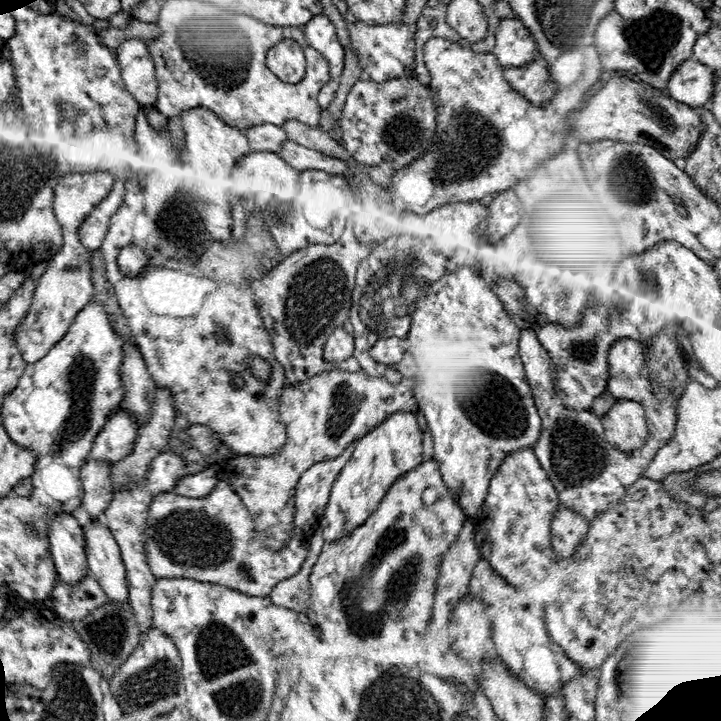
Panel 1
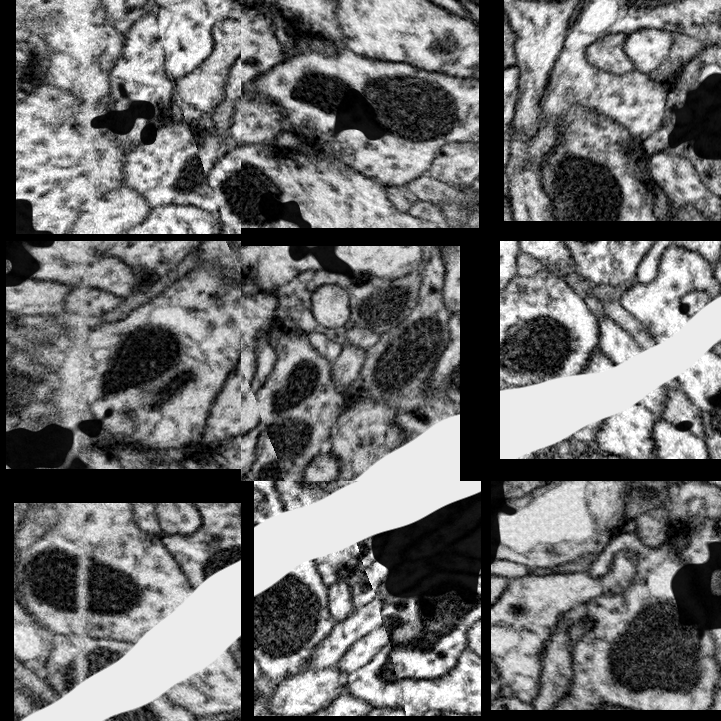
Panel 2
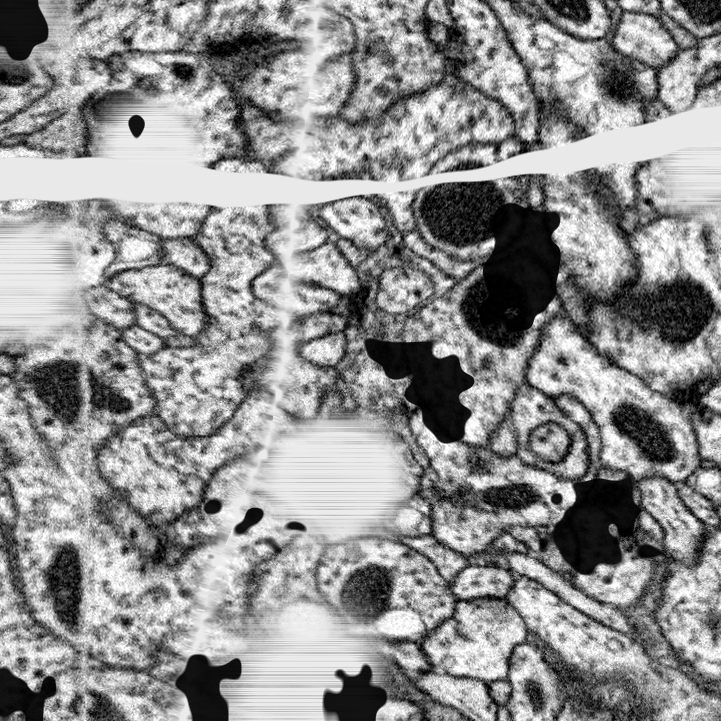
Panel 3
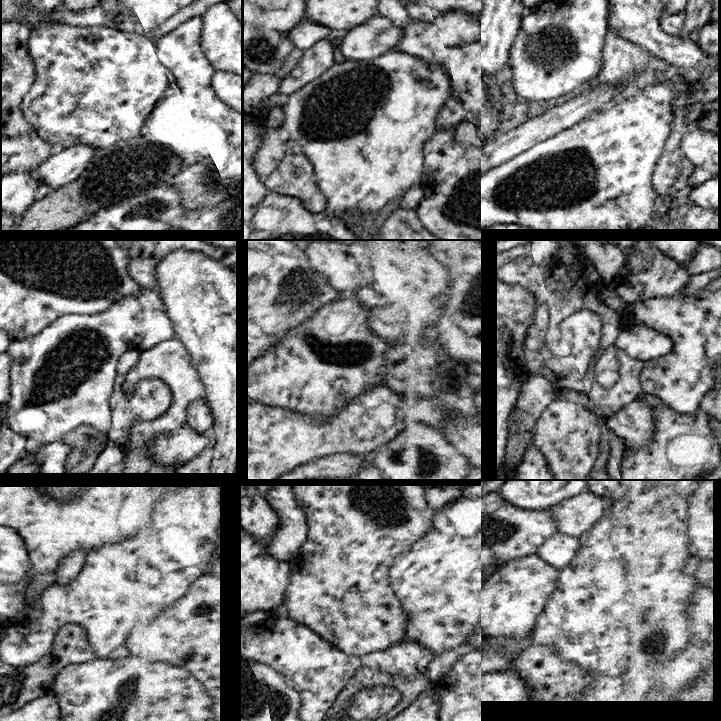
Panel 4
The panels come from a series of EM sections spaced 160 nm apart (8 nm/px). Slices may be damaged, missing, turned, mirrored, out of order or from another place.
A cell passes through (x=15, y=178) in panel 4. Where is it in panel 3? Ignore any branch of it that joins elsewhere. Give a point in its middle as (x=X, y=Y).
(x=468, y=694)

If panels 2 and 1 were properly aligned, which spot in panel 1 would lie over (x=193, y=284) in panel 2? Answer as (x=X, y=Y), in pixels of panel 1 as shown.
(x=462, y=489)

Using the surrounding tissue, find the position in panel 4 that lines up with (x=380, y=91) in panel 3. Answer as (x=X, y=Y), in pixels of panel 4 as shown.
(x=358, y=616)

